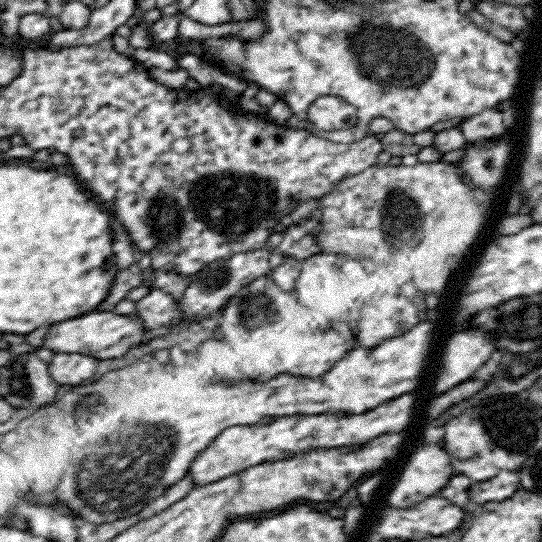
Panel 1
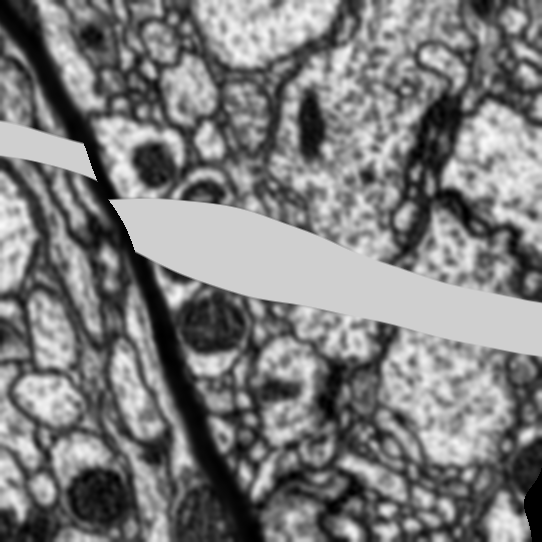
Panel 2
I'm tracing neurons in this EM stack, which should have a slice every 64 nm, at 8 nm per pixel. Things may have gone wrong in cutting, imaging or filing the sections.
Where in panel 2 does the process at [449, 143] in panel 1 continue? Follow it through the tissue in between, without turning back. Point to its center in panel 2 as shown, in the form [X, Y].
[390, 446]

